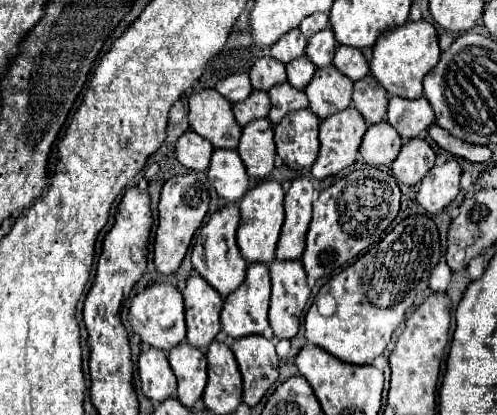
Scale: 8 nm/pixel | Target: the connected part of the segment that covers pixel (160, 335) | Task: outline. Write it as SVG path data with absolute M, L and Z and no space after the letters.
M161 283L161 285L151 285L143 293L135 295L129 309L129 323L143 343L163 351L171 351L175 345L185 341L185 313L179 289L171 283Z

